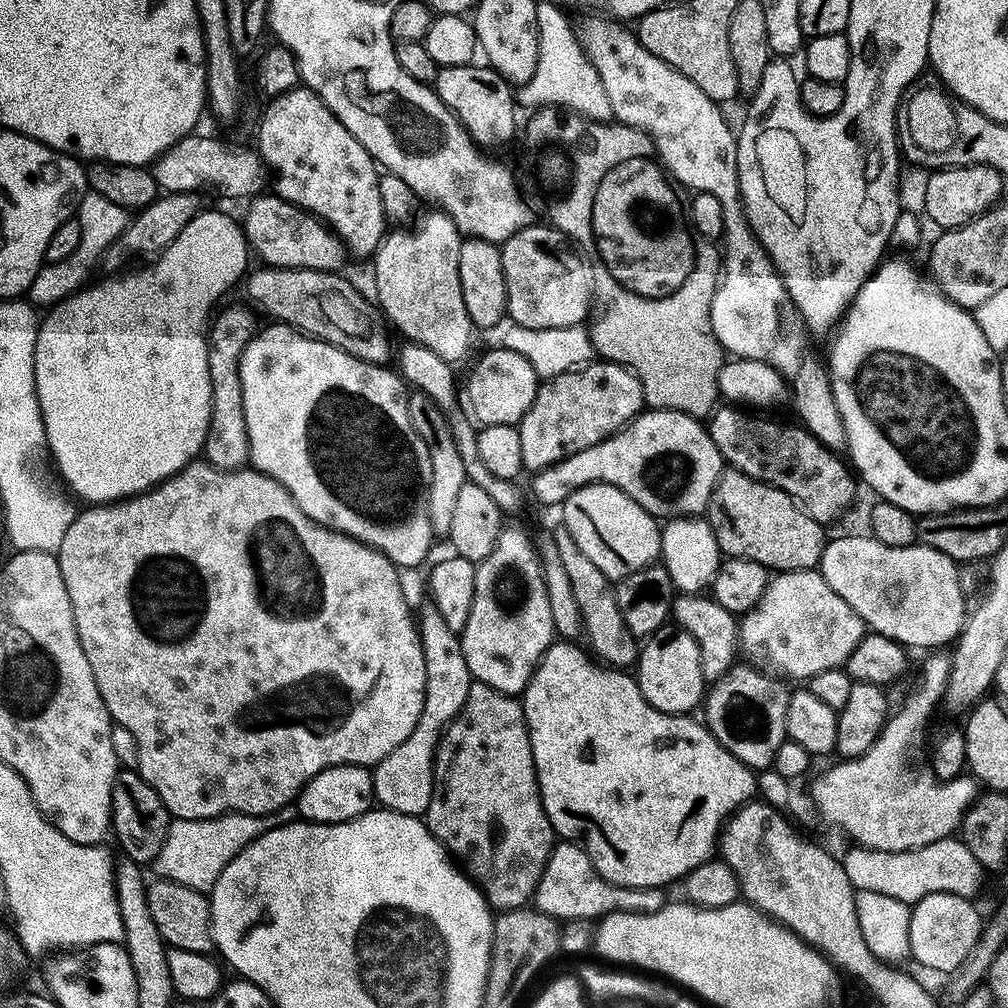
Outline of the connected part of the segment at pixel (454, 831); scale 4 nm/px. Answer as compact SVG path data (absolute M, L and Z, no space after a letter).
M479 682L472 683L462 710L450 721L436 748L434 790L426 823L461 865L468 864L467 875L480 889L489 908L523 908L535 897L536 887L558 837L540 797L524 706L516 696L508 696Z

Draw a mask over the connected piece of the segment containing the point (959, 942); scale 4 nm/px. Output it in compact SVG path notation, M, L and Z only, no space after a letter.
M932 893L916 902L912 908L908 931L909 953L924 966L951 974L968 959L968 954L983 931L983 921L967 897L951 893Z

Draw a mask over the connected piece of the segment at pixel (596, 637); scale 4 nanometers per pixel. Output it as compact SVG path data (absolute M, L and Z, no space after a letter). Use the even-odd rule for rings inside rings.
M560 522L557 527L551 529L555 545L565 565L566 574L569 575L570 584L574 589L574 596L578 601L581 625L585 637L589 638L593 653L607 665L615 668L631 667L638 658L639 645L637 637L629 632L622 619L621 611L618 610L615 589L613 583L602 574L598 566L582 553L570 536L565 525ZM629 665L629 666L628 666Z

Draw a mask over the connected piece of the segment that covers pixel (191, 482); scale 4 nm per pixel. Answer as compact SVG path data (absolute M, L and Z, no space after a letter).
M197 458L186 465L180 472L169 476L160 484L140 492L137 496L125 496L123 500L113 500L110 504L94 504L77 511L74 522L70 522L70 530L62 537L62 546L58 553L62 582L66 582L66 594L70 594L70 606L74 610L74 626L78 630L78 638L82 642L82 650L86 654L86 662L90 662L90 670L94 674L94 682L98 682L98 694L102 694L102 702L106 706L108 715L117 725L120 724L132 735L136 743L135 767L140 777L148 783L162 798L169 813L175 819L210 819L224 813L240 812L242 815L270 816L278 809L293 803L299 797L303 788L316 775L327 768L337 768L339 764L358 764L361 766L375 766L394 750L394 746L402 746L406 738L410 738L410 730L418 726L418 718L422 714L424 695L426 694L426 662L420 645L420 634L414 612L408 609L408 600L404 597L404 588L400 585L401 573L395 564L390 562L378 550L358 542L341 532L333 532L330 528L323 528L314 522L303 510L296 505L294 498L274 478L257 472L251 466L243 468L215 468L203 458Z

